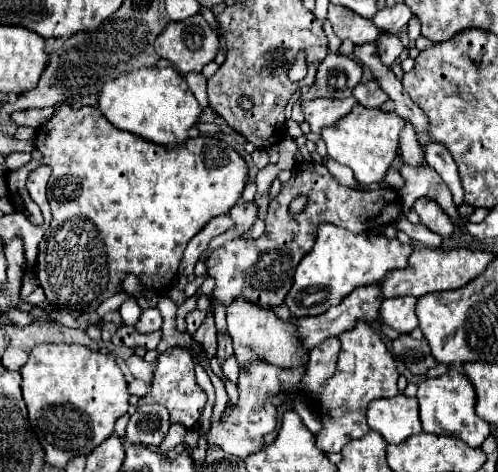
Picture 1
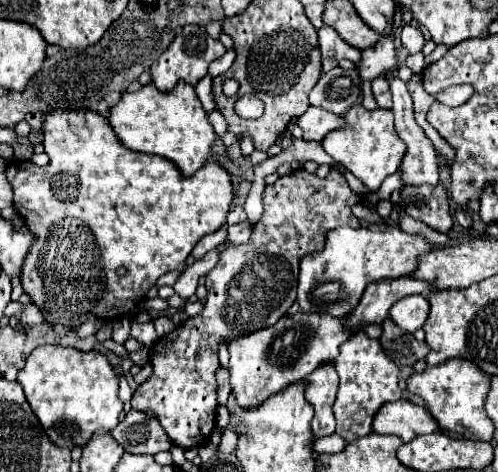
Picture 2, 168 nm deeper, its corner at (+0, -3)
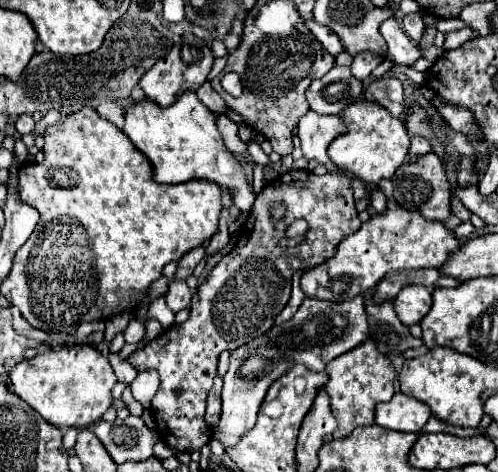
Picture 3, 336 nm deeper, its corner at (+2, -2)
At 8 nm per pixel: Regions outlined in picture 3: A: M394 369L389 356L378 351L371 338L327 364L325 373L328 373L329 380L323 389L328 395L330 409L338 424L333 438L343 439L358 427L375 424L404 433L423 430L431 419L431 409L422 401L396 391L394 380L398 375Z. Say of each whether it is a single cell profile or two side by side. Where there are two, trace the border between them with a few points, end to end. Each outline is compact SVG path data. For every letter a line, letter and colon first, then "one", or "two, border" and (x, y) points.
A: two, border (396, 391), (387, 400), (380, 402), (374, 408), (375, 423)

